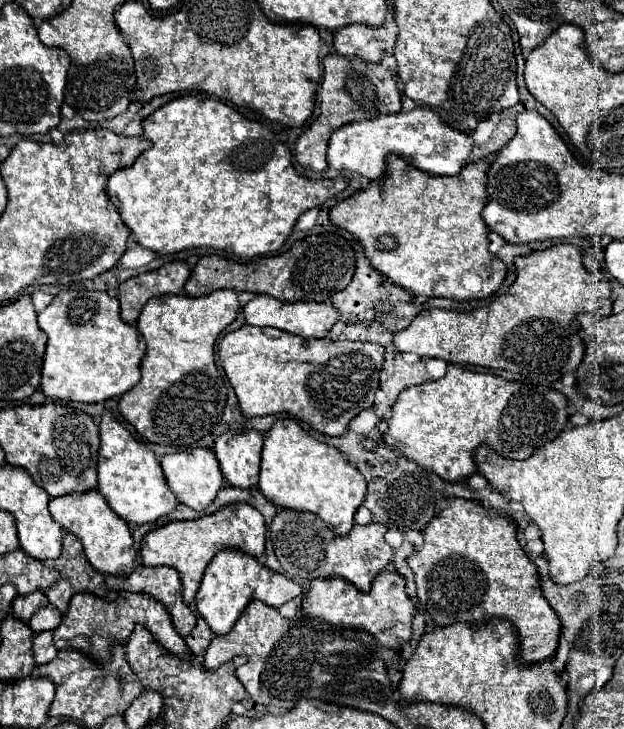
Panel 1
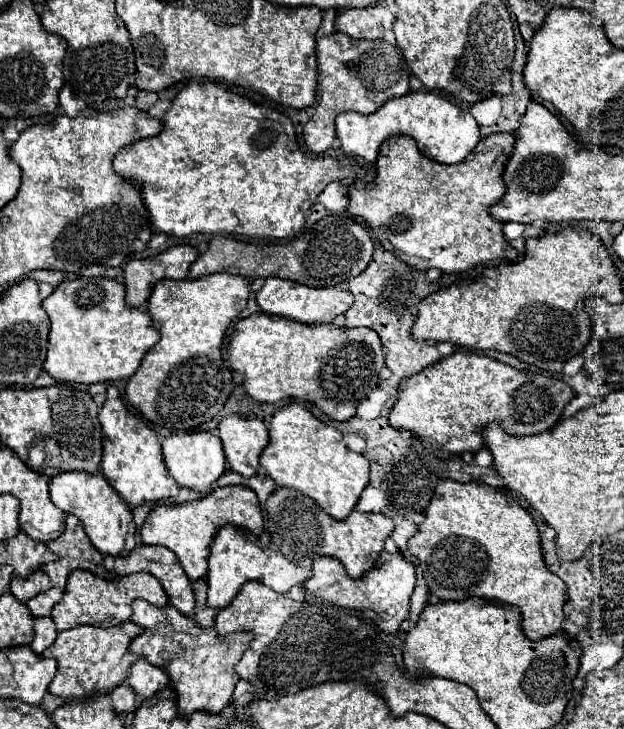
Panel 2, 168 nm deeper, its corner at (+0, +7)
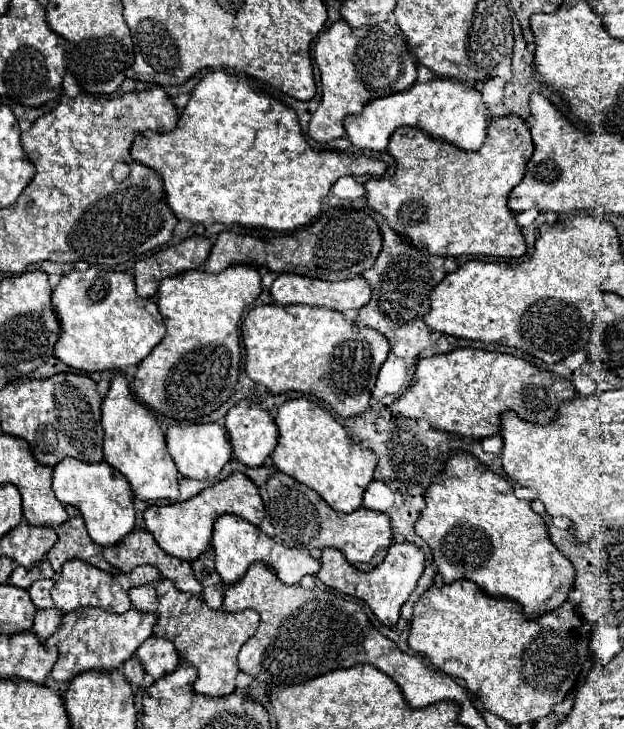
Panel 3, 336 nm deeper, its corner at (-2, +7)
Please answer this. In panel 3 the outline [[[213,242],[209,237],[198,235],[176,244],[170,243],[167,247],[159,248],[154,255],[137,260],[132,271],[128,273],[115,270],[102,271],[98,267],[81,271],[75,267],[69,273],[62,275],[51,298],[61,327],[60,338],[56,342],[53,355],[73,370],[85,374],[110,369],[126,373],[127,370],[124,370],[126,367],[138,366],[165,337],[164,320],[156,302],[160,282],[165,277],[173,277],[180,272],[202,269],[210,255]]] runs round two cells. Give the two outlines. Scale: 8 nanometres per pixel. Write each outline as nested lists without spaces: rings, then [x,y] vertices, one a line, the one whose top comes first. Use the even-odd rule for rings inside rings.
[[[191,236],[137,260],[131,272],[138,296],[156,299],[160,282],[165,277],[173,277],[190,269],[202,269],[213,242],[209,237]]]
[[[75,267],[62,275],[60,283],[53,290],[51,300],[61,327],[60,338],[56,342],[53,355],[60,362],[81,373],[89,374],[110,369],[126,373],[126,367],[138,366],[165,337],[164,320],[156,299],[138,296],[132,272],[102,271],[98,267],[81,271]]]

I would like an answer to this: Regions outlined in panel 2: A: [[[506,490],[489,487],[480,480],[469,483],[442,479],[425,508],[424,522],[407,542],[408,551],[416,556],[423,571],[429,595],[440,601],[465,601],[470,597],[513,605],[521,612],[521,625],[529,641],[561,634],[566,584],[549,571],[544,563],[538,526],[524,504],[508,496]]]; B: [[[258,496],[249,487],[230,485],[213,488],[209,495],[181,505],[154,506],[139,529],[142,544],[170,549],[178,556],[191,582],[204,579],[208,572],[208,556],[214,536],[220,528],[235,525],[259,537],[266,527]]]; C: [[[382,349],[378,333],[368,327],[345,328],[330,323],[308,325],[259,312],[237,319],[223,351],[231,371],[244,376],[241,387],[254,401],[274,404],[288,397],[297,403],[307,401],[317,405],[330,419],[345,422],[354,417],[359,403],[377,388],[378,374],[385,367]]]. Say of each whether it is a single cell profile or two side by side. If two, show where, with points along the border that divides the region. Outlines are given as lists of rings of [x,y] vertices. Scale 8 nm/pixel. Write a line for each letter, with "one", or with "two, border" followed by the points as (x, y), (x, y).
A: one
B: one
C: one

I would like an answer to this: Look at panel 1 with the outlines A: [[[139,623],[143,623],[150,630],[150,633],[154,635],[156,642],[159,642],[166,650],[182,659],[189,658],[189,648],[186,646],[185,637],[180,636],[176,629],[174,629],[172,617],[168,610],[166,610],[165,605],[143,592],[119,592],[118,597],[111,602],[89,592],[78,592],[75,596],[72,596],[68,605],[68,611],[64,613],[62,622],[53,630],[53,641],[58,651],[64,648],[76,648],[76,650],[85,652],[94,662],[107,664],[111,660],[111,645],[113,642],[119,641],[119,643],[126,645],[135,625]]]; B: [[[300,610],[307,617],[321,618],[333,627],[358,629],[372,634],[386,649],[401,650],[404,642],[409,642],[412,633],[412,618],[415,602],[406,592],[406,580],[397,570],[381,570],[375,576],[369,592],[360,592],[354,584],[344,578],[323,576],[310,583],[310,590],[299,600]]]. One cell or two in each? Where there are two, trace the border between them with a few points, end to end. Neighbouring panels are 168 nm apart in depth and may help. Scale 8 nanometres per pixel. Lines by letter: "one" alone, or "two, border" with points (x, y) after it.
A: one
B: one

